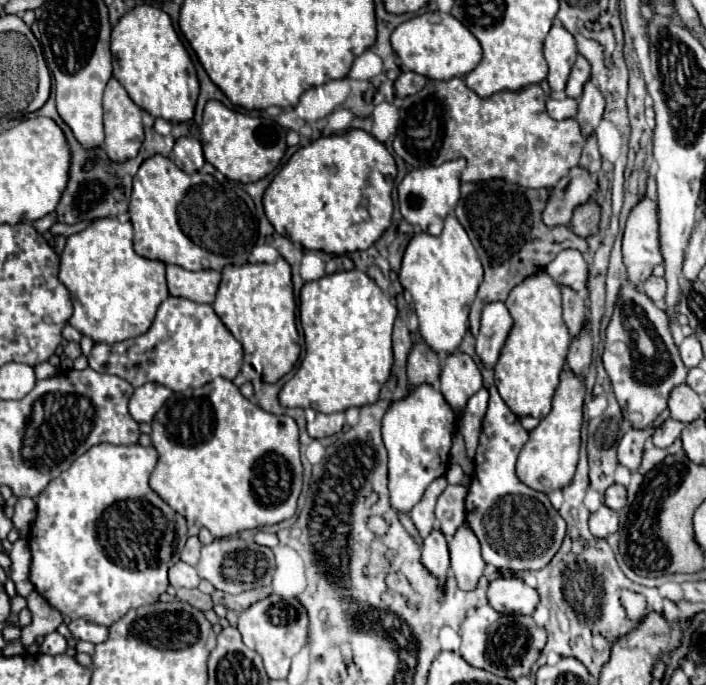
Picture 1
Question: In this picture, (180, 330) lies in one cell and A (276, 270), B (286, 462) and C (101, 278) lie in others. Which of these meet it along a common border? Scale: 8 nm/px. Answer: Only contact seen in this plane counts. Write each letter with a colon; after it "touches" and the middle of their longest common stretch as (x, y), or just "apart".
A: touches (229, 331)
B: touches (204, 384)
C: touches (137, 335)

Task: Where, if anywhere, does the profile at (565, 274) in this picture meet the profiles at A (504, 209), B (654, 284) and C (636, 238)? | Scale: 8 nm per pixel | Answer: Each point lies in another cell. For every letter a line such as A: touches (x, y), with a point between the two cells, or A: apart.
A: touches (561, 251)
B: apart
C: apart

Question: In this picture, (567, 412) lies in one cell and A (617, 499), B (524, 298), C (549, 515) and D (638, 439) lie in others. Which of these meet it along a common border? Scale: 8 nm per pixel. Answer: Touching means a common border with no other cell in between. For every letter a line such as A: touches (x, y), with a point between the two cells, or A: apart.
A: apart
B: touches (554, 394)
C: touches (516, 472)
D: apart

